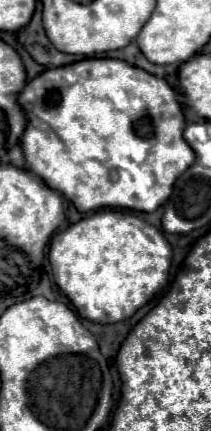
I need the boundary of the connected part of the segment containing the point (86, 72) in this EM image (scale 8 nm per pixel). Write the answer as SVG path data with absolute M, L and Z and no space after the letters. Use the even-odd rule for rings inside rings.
M89 58L65 65L65 67L55 67L55 69L47 69L41 75L37 75L35 79L31 79L25 89L19 95L19 105L23 107L27 118L27 127L21 137L21 147L25 158L25 166L29 171L33 171L35 175L39 175L51 189L63 193L77 211L87 213L87 211L95 211L95 209L131 209L131 211L143 211L143 213L151 213L157 207L161 207L171 191L173 191L173 183L177 181L177 177L195 161L195 153L193 149L187 145L187 141L183 139L183 129L185 129L185 117L180 103L177 101L175 91L165 79L159 79L139 67L133 67L129 63L121 59L113 58Z

